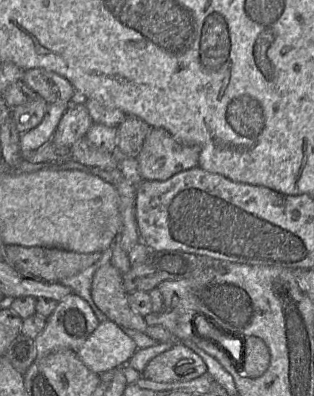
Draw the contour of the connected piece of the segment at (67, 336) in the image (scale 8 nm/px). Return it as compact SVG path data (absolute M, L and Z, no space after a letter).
M67 295L57 303L44 330L34 339L36 359L62 349L77 351L100 323L86 300Z

